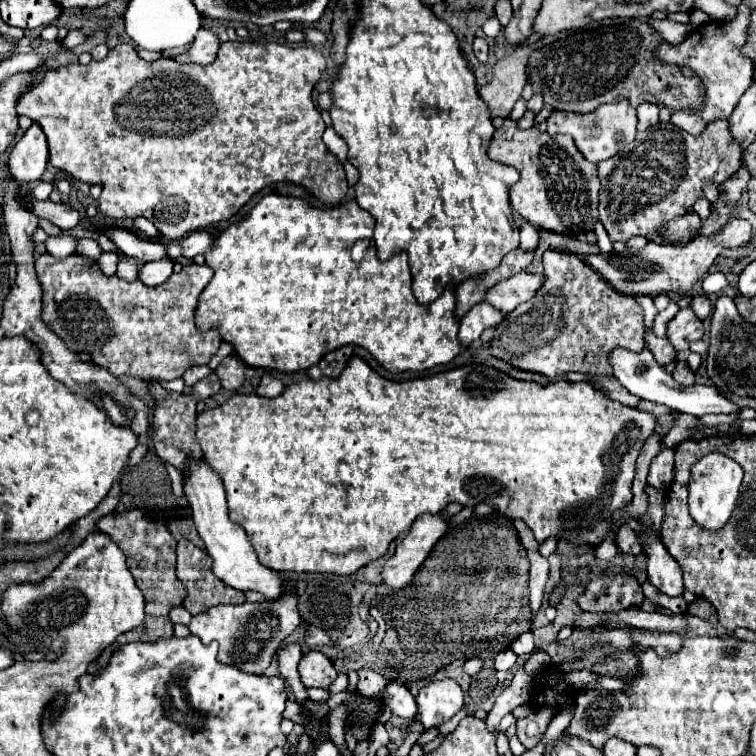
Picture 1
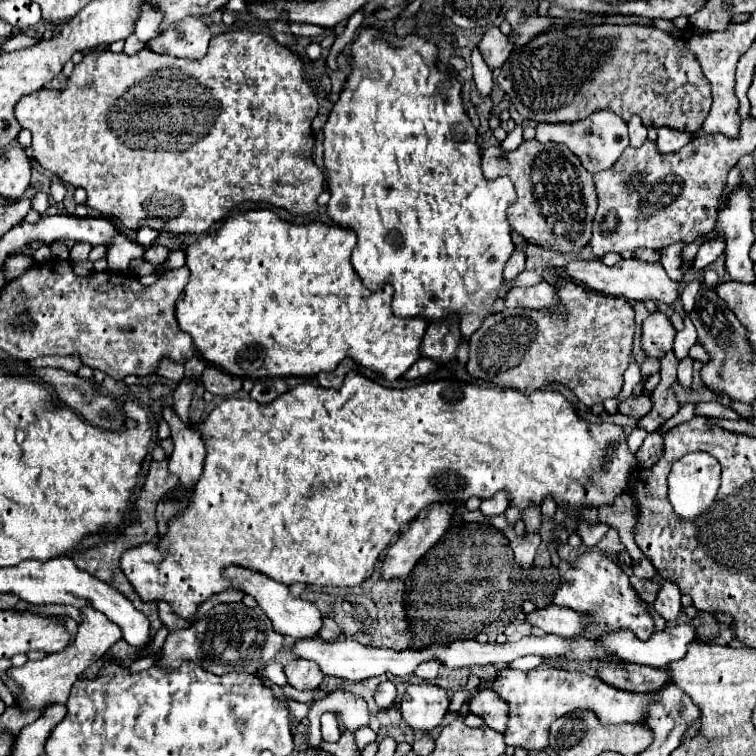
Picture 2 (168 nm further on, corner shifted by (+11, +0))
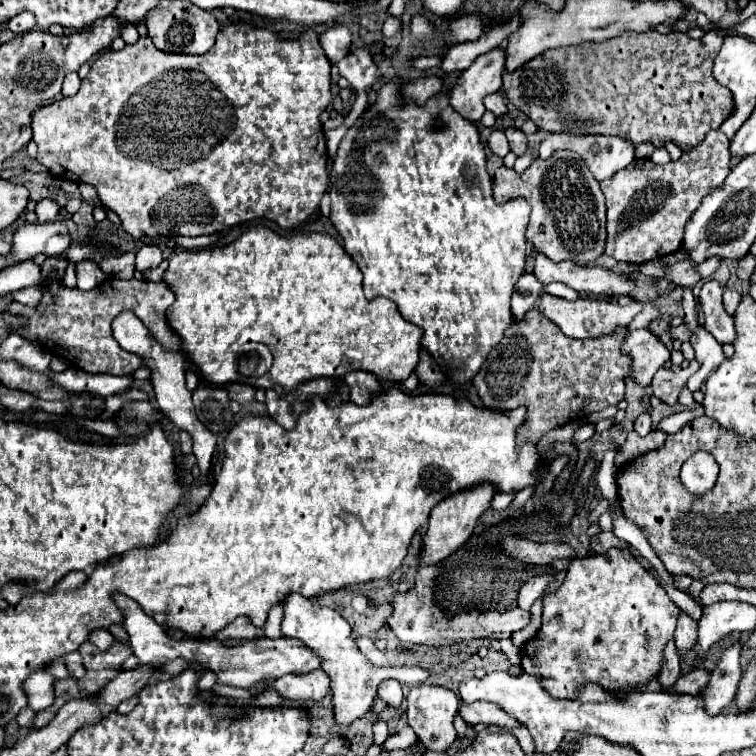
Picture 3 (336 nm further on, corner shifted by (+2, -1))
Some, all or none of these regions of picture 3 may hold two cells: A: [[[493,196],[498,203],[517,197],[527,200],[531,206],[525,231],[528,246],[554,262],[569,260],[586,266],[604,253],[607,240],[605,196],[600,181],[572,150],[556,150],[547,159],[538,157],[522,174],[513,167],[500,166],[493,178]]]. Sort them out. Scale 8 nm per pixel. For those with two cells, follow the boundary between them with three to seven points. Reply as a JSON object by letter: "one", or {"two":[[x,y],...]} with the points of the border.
{"A":"one"}

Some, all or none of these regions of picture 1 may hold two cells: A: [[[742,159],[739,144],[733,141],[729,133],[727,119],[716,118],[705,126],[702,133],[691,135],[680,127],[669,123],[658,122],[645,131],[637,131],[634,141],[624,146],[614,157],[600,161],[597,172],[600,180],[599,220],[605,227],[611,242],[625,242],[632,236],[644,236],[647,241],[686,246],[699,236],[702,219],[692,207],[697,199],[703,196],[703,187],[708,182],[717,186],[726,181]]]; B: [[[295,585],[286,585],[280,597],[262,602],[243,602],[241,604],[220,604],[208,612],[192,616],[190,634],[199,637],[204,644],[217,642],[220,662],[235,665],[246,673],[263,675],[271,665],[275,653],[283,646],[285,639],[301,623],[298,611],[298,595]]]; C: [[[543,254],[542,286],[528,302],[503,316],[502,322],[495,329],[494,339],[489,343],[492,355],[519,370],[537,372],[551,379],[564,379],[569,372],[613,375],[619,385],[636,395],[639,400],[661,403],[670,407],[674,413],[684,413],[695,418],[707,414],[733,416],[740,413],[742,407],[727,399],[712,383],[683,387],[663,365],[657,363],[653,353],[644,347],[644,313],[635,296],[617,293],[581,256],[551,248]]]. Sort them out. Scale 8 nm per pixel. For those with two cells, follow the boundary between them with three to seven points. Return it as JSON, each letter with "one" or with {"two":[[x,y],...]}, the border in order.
{"A":{"two":[[691,210],[673,216],[657,229],[657,234],[665,242]]},"B":"one","C":{"two":[[644,349],[634,351],[624,347],[614,347],[606,358],[613,374]]}}

